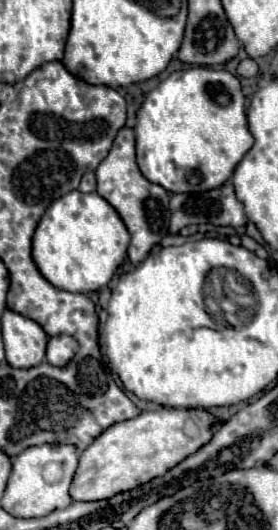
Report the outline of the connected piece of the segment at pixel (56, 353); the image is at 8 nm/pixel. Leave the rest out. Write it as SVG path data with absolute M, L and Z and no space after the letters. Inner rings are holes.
M56 335L50 337L48 349L46 349L46 359L50 365L64 367L78 351L78 343L70 335Z

